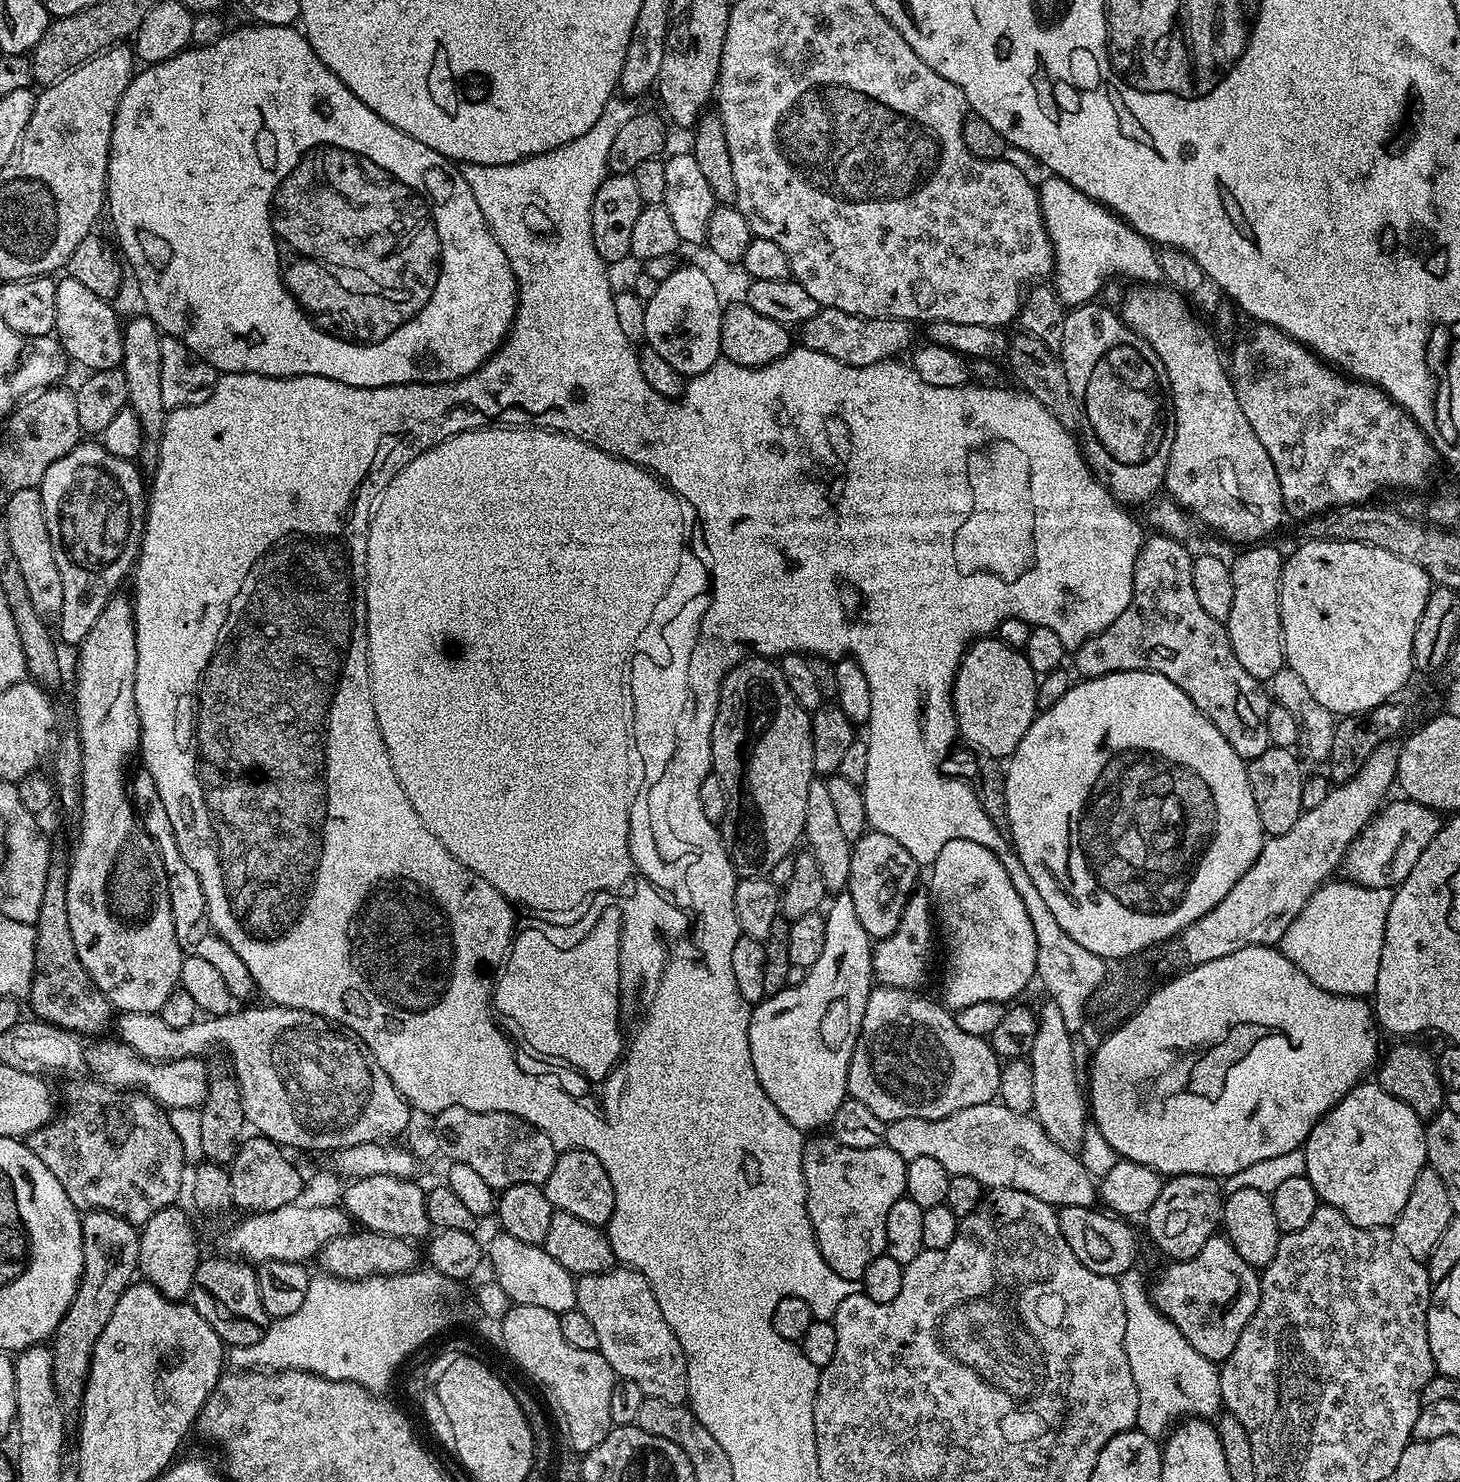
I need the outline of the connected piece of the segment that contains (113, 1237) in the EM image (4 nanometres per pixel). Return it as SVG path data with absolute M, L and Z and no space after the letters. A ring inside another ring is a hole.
M109 1212L83 1213L82 1226L82 1278L74 1294L74 1302L66 1310L62 1322L50 1340L52 1350L52 1373L60 1407L65 1410L79 1409L84 1402L84 1387L88 1381L90 1362L118 1298L134 1283L140 1263L140 1234L137 1225L126 1218ZM133 1275L133 1276L132 1276Z

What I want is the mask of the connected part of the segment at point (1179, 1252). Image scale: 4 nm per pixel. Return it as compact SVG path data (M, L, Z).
M1182 1174L1165 1179L1158 1198L1154 1198L1154 1206L1150 1206L1146 1213L1148 1236L1152 1239L1153 1246L1162 1255L1169 1256L1167 1259L1172 1262L1194 1258L1194 1254L1198 1254L1198 1250L1202 1250L1202 1246L1206 1246L1206 1242L1210 1242L1210 1238L1217 1235L1224 1215L1224 1198L1221 1181L1215 1176Z

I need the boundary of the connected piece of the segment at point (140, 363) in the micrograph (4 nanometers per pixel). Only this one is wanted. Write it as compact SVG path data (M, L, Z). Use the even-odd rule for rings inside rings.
M139 314L132 321L123 325L124 355L123 370L126 374L128 407L134 410L136 421L140 423L140 432L144 436L144 445L138 457L145 473L155 472L160 457L160 439L166 426L169 409L162 402L162 348L160 346L161 330L147 314Z

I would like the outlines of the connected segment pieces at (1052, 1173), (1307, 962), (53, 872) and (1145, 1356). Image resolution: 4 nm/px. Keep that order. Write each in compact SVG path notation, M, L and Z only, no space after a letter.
M1001 1102L970 1106L937 1120L898 1118L885 1127L884 1144L903 1160L934 1158L941 1166L946 1166L949 1176L970 1174L970 1178L978 1178L988 1190L1022 1190L1060 1208L1090 1208L1098 1200L1097 1181L1086 1170L1079 1155L1058 1146L1036 1121L1035 1115L1015 1113Z
M1351 882L1332 883L1321 884L1306 906L1302 906L1278 947L1310 982L1322 986L1322 990L1335 996L1368 998L1376 991L1393 889L1367 888Z
M58 850L51 853L49 869L46 873L46 890L43 891L41 910L38 911L34 923L36 930L36 973L32 979L32 988L26 997L27 1003L32 1003L31 1015L35 1019L43 1020L45 1024L52 1024L55 1028L67 1032L77 1032L85 1038L96 1038L109 1031L114 1020L114 1009L103 992L99 992L96 984L86 974L82 962L78 958L78 950L74 950L74 938L70 934L70 922L66 914L66 886L68 885L69 861Z
M1124 1272L1118 1277L1122 1306L1126 1306L1124 1345L1134 1386L1138 1386L1136 1428L1160 1438L1181 1418L1212 1418L1221 1411L1220 1369L1186 1342L1179 1324L1157 1310L1149 1285L1144 1285L1138 1272Z

